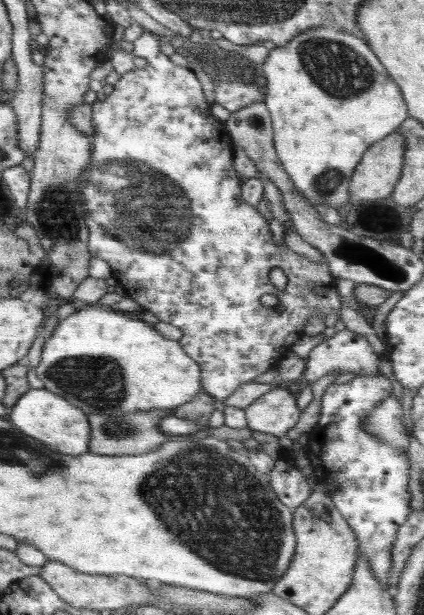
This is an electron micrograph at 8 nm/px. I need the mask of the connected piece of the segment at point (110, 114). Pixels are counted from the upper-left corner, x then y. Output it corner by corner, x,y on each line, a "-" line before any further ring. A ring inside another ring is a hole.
144,30
142,32
142,35
138,37
138,39
135,39
133,41
134,49
131,51
134,56
136,57
143,57
148,61
148,66
146,68
137,68
129,71
128,75
122,75
120,79
117,81
115,85
113,85
113,91
112,93
106,95
106,99
103,101
95,100
91,104
92,108
92,117
91,122
94,126
94,133
90,138
92,138
92,159
90,159
90,162
92,164
86,168
86,171
82,171
82,175
78,177
78,185
82,186
82,193
79,198
84,204
84,207
82,207
82,210
84,210
86,215
86,226
89,230
89,240
87,243
89,252
91,257
97,257
98,259
103,259
106,261
106,263
110,264
110,269
112,270
111,275
113,277
116,277
116,279
119,282
119,290
123,293
123,295
127,296
130,299
133,299
138,305
142,307
144,311
152,311
154,315
158,315
160,317
161,321
165,321
166,323
171,323
172,325
175,325
176,327
179,327
183,331
183,336
179,339
179,343
182,346
182,349
190,355
196,363
198,363
199,368
201,369
201,389
202,391
206,392
208,395
211,395
212,397
215,397
217,400
222,401
224,403
224,399
227,397
230,397
234,393
234,391
237,390
237,387
248,382
252,382
252,379
256,377
257,375
260,375
261,373
266,373
268,369
272,368
274,365
280,363
288,353
292,353
292,345
294,345
298,340
302,339
304,335
304,325
306,325
308,319
310,317
316,317
316,315
320,315
320,317
325,317
328,315
328,313
337,313
337,315
341,315
340,312
340,301
341,297
337,291
337,283
336,280
332,277
329,265
325,262
322,264
310,261
306,256
300,255
297,251
294,251
292,247
290,247
288,244
281,248
273,238
273,235
271,234
271,229
269,228
269,224
266,223
266,219
258,213
256,206
251,208
249,205
246,205
244,203
245,201
241,198
241,191
240,191
240,185
242,183
242,180
238,176
238,174
235,172
235,167
233,166
232,159
232,151
234,148
234,145
231,143
231,137
230,135
226,134
226,131
224,131
224,125
223,123
218,120
214,115
212,115
211,112
211,104
204,98
204,94
202,93
202,86
200,85
200,82
198,81
198,78
196,78
196,74
192,70
190,70
188,67
180,67
178,65
175,65
173,62
169,60
169,57
165,54
162,54
159,50
159,41
160,38
153,34
152,32
148,32
147,30
-
178,241
182,241
182,251
178,251
176,247
172,247
172,245
176,245
-
274,267
280,267
282,271
286,274
286,277
288,278
288,282
286,285
286,288
284,291
278,290
272,283
270,283
270,279
268,274
-
266,294
272,294
278,297
280,300
279,303
276,306
273,307
267,307
262,306
260,302
260,298

